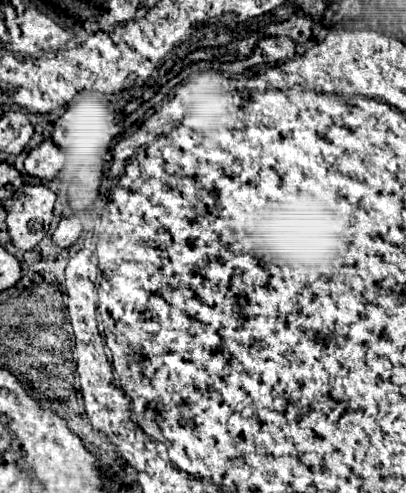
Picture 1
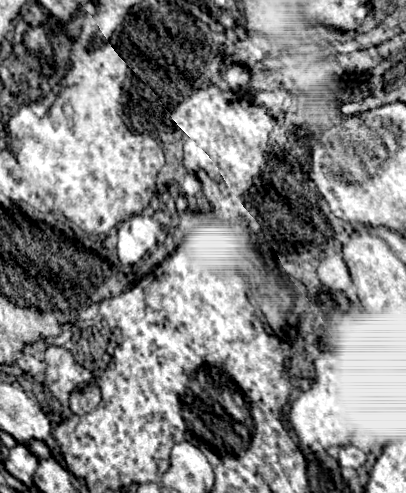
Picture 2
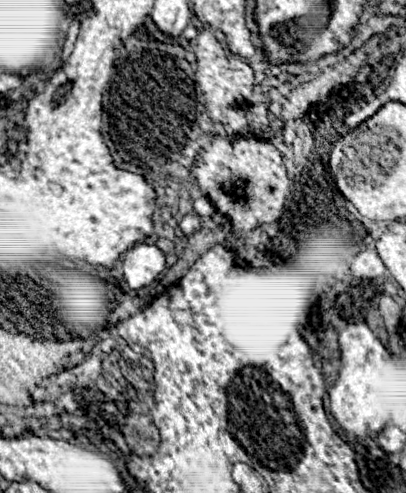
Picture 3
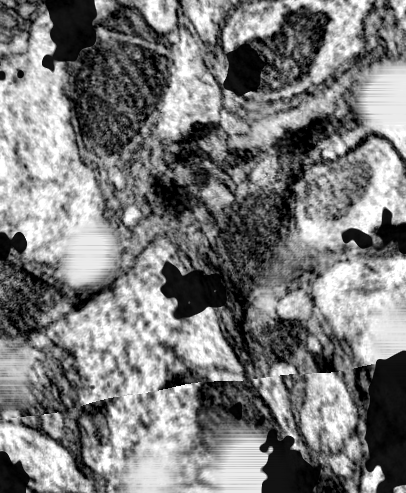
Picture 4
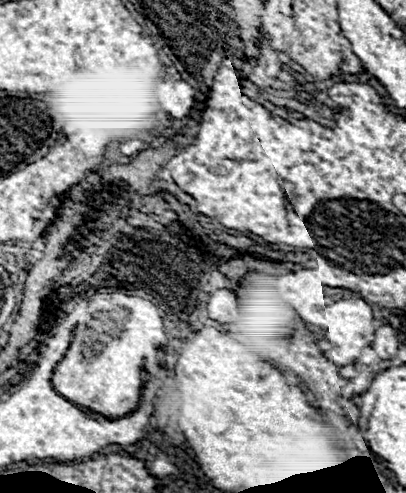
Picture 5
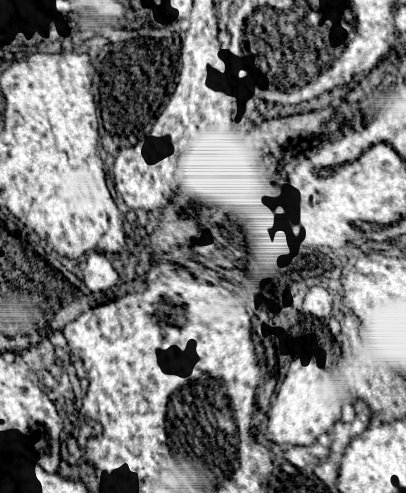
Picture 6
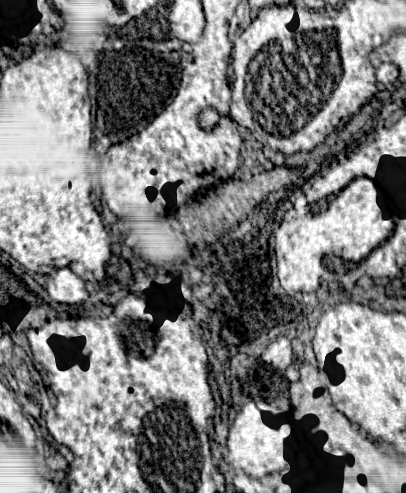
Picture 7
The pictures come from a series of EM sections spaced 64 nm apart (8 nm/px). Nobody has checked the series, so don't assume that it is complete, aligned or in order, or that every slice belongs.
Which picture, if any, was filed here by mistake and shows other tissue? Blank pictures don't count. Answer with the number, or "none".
1

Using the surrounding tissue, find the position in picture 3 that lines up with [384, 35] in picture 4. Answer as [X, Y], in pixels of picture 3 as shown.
[400, 11]

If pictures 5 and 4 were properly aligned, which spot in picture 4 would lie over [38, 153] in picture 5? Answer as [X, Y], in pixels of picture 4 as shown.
[135, 127]

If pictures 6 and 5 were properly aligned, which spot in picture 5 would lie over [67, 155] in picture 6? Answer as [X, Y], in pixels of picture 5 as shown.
[63, 59]

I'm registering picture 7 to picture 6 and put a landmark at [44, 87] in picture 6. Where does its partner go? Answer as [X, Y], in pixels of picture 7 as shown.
[44, 93]

